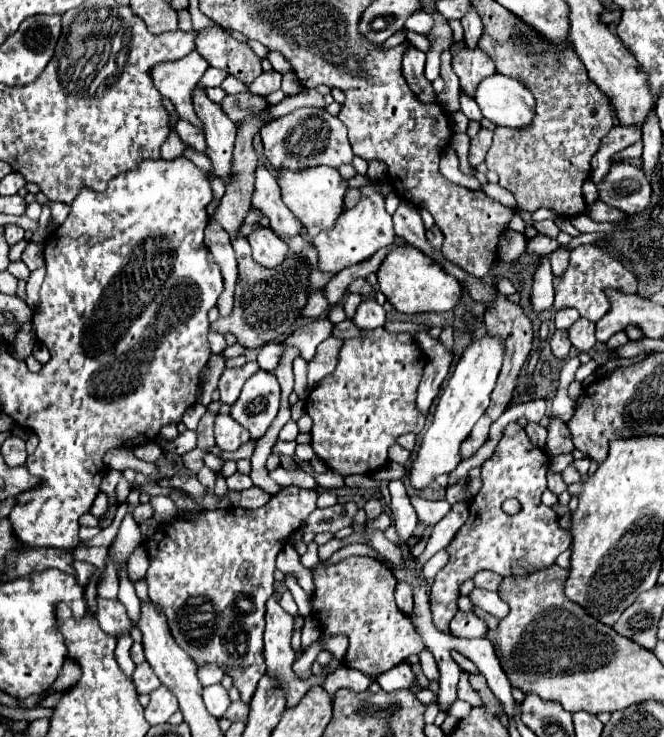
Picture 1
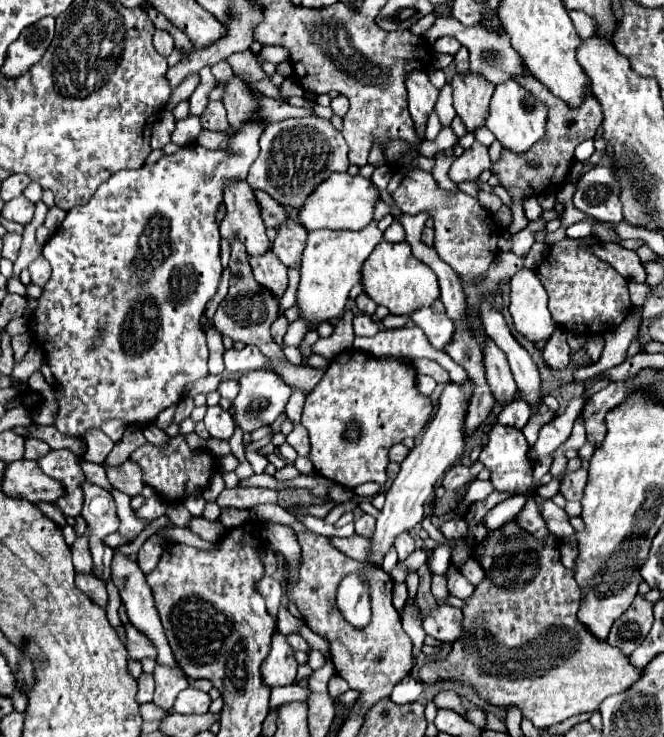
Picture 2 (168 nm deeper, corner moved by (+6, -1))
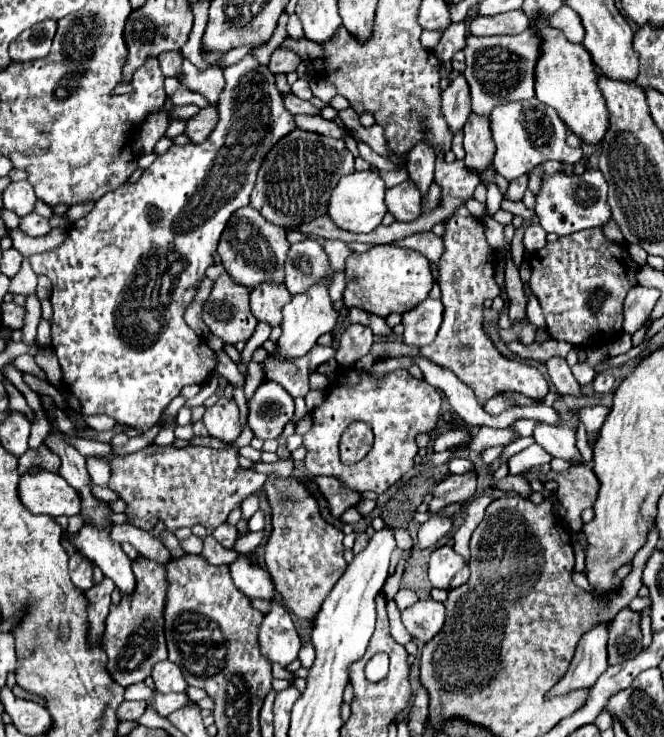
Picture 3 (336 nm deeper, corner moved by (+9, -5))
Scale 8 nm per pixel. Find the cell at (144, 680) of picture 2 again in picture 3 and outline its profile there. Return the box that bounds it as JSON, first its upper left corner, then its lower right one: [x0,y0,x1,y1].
[118,701,146,721]

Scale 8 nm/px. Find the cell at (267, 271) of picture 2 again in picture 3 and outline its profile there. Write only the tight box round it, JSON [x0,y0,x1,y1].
[250,283,292,327]

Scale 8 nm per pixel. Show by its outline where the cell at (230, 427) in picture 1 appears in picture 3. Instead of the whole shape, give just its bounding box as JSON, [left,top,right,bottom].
[204,397,240,443]

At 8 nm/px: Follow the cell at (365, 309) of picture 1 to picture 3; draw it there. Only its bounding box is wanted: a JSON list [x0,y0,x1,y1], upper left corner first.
[336,325,374,367]

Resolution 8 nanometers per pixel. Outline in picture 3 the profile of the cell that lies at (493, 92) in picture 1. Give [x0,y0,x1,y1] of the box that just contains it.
[490,97,582,181]

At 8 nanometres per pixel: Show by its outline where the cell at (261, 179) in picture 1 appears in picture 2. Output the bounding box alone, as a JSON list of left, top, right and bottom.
[273,219,307,269]

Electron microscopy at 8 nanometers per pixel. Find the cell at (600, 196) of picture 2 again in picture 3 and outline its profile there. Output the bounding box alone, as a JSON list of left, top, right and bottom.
[534,169,612,237]

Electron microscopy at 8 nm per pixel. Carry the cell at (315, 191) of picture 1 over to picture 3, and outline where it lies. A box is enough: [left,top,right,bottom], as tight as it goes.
[326,171,386,233]

